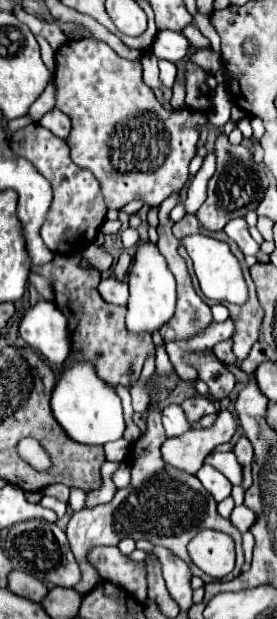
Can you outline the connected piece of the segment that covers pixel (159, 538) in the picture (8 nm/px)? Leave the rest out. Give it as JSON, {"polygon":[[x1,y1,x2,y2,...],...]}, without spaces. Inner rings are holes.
{"polygon":[[156,398,152,404,154,404,154,410,148,416,148,432,140,440,136,440,136,448,132,450,132,482,130,482,130,486,118,490,116,496,112,498,112,502,108,502,108,504,96,506,92,510,74,512,68,522,68,528,66,528,68,542,70,542,70,548,80,564,80,570,82,570,82,582,78,582,74,586,74,590,80,594,90,592,100,582,98,570,86,558,88,552,94,546,118,546,118,542,124,540,126,536,130,536,134,540,148,540,148,542,154,542,154,544,160,544,160,546,172,550,176,556,180,556,190,566,194,576,200,576,204,582,212,582,210,576,202,574,202,570,198,570,194,566,194,562,190,560,190,556,186,552,186,544,200,530,210,528,210,530,218,530,218,532,232,536,236,542,236,568,226,576,226,580,236,578,244,564,242,534,232,526,230,520,222,518,216,512,216,500,210,498,210,494,206,494,204,486,200,484,200,480,196,476,182,474,162,460,160,444,166,440,166,434,164,434,162,422,160,422,160,410,156,406]]}

